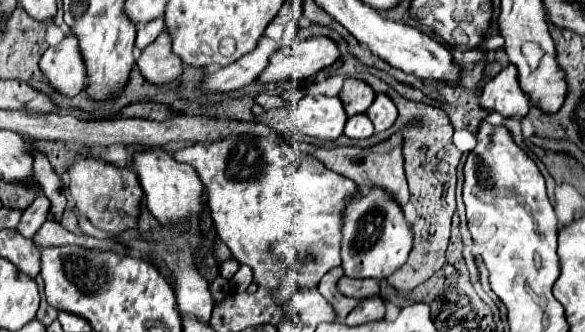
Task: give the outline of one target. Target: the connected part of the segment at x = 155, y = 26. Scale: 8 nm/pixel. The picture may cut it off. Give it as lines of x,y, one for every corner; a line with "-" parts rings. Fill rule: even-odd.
154,19
154,21
140,25
138,37
136,37
136,55
140,55
140,51
144,51
144,47
148,47
164,31
164,27
166,27
164,19

